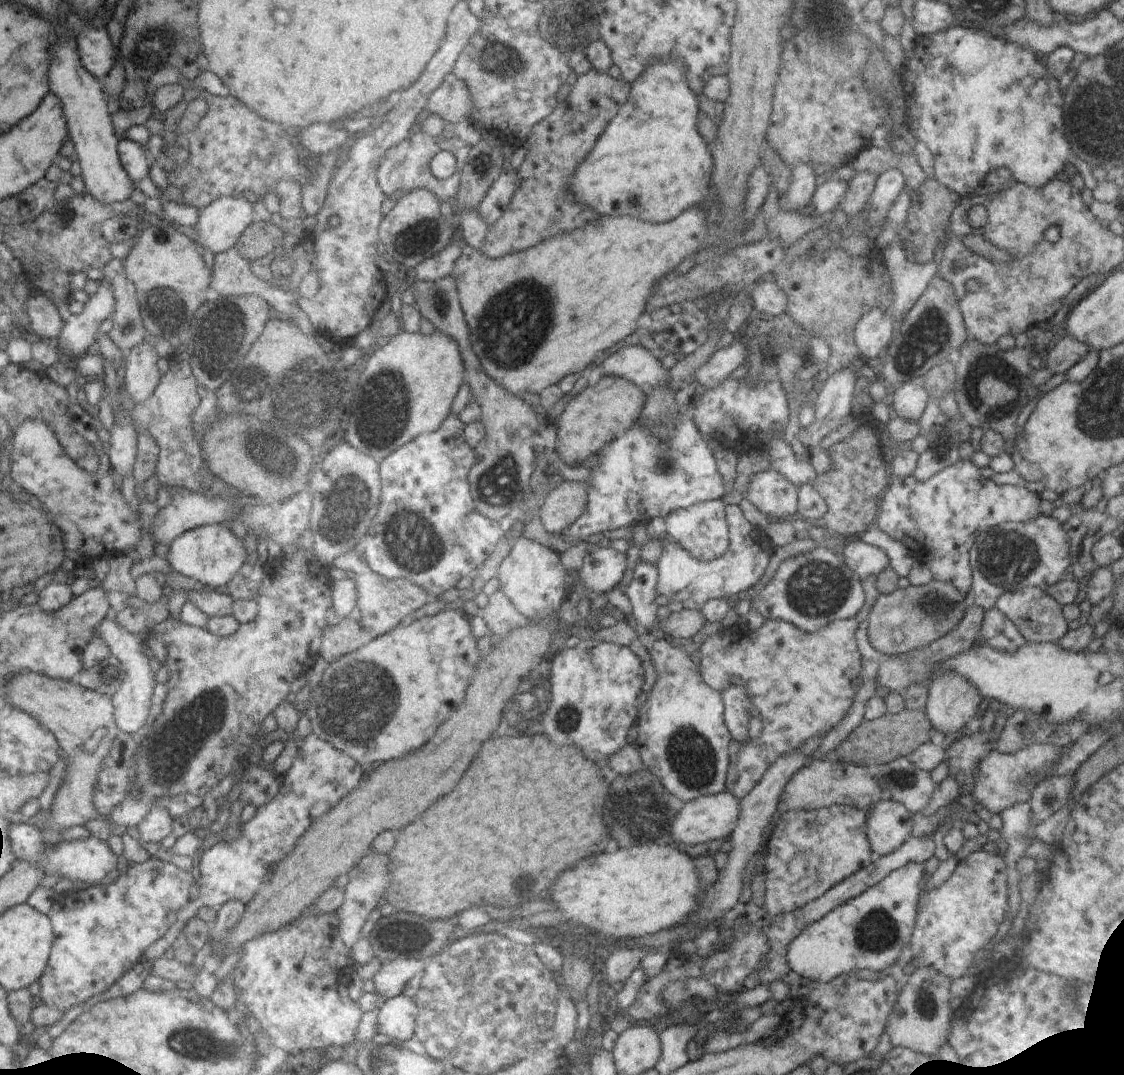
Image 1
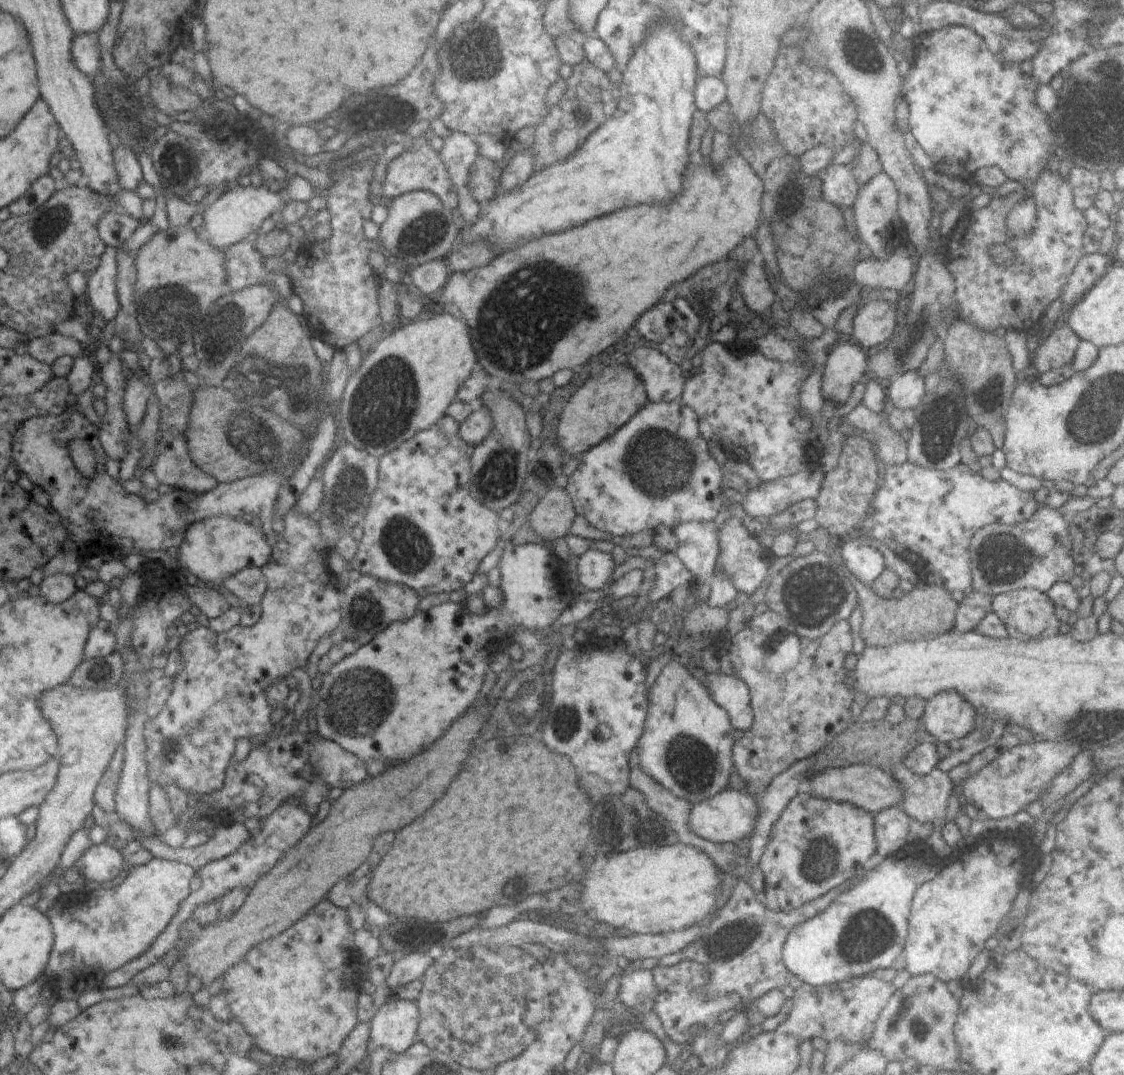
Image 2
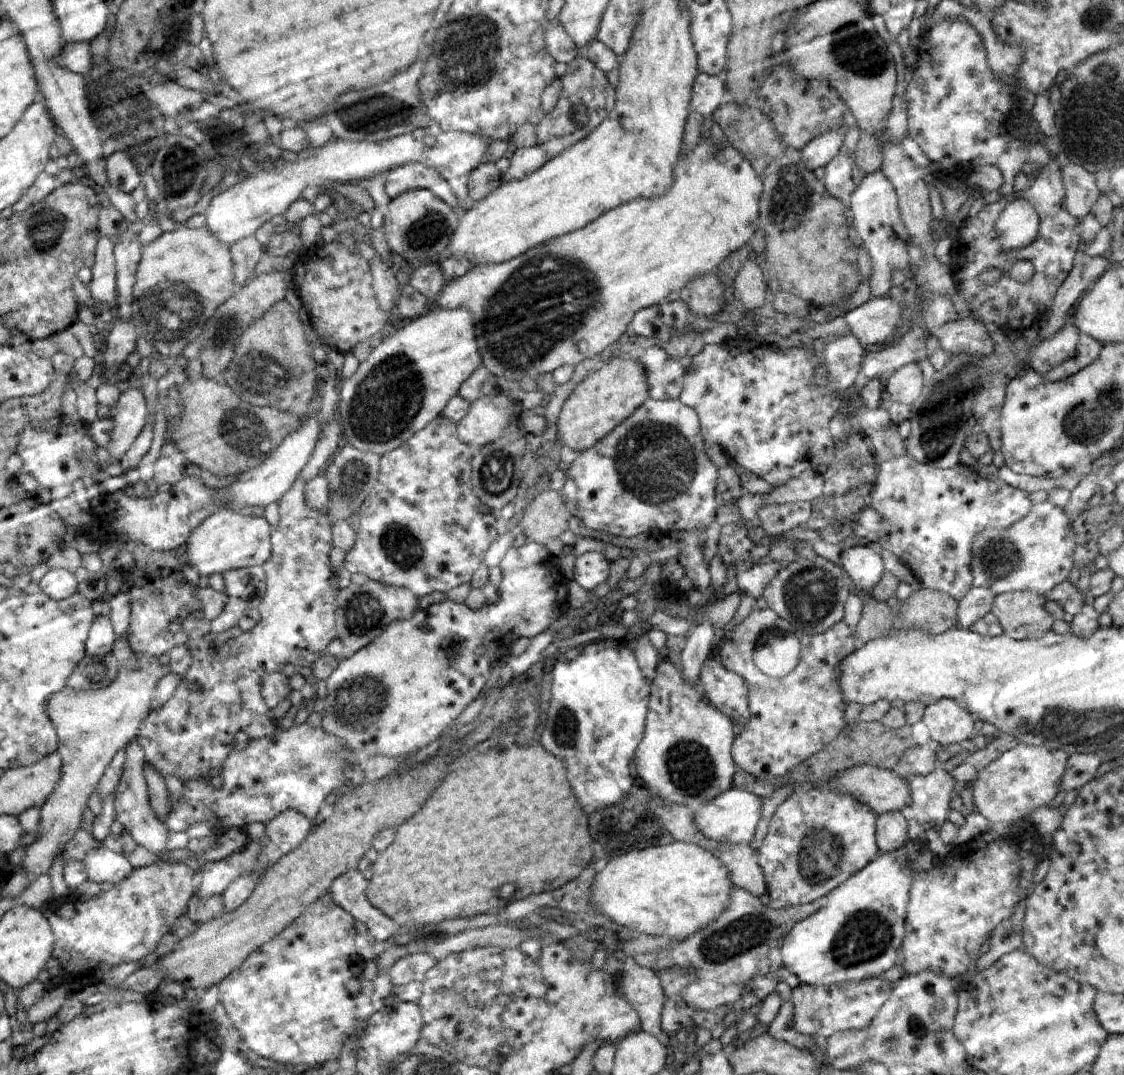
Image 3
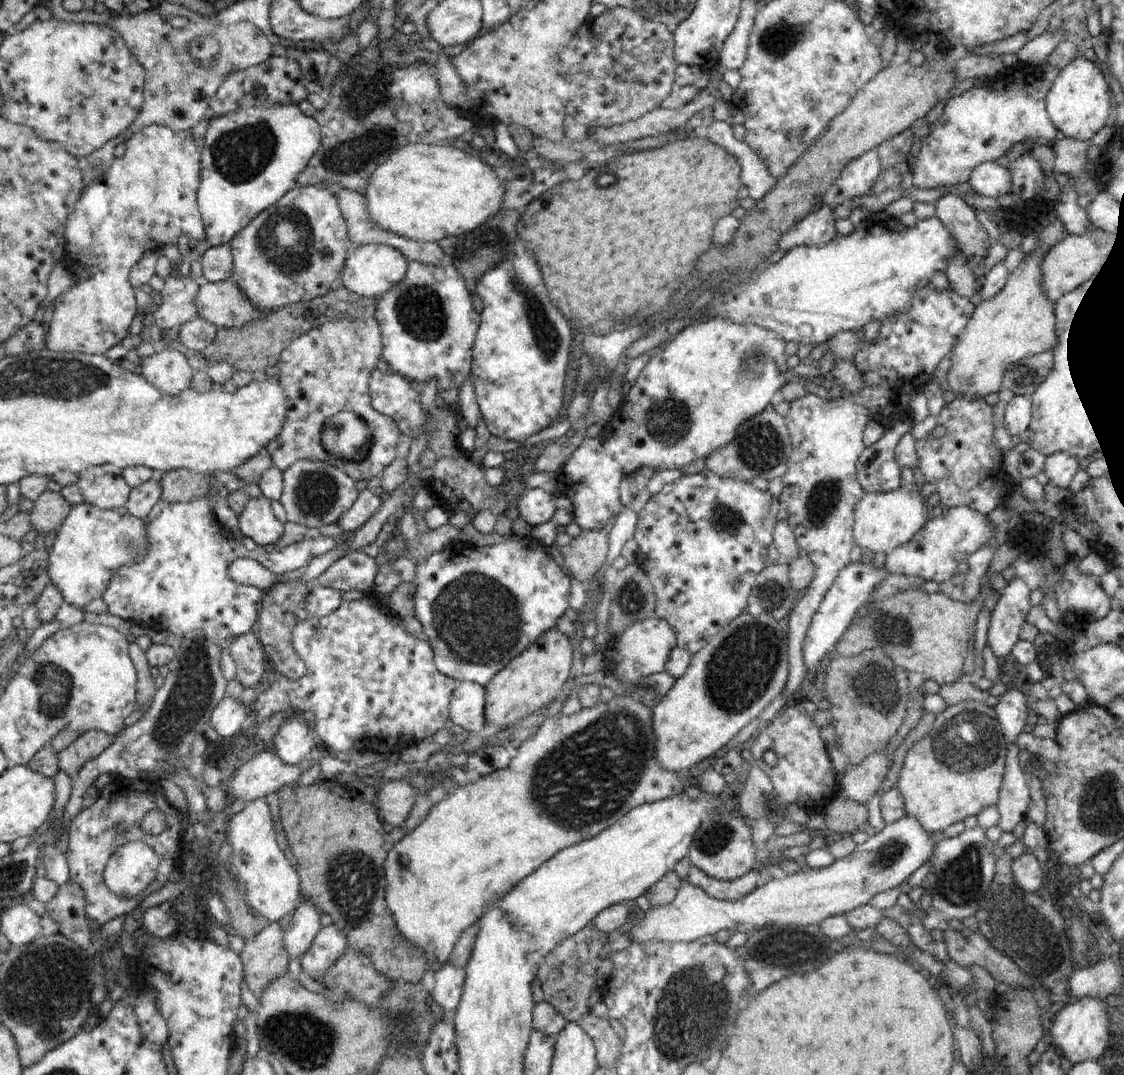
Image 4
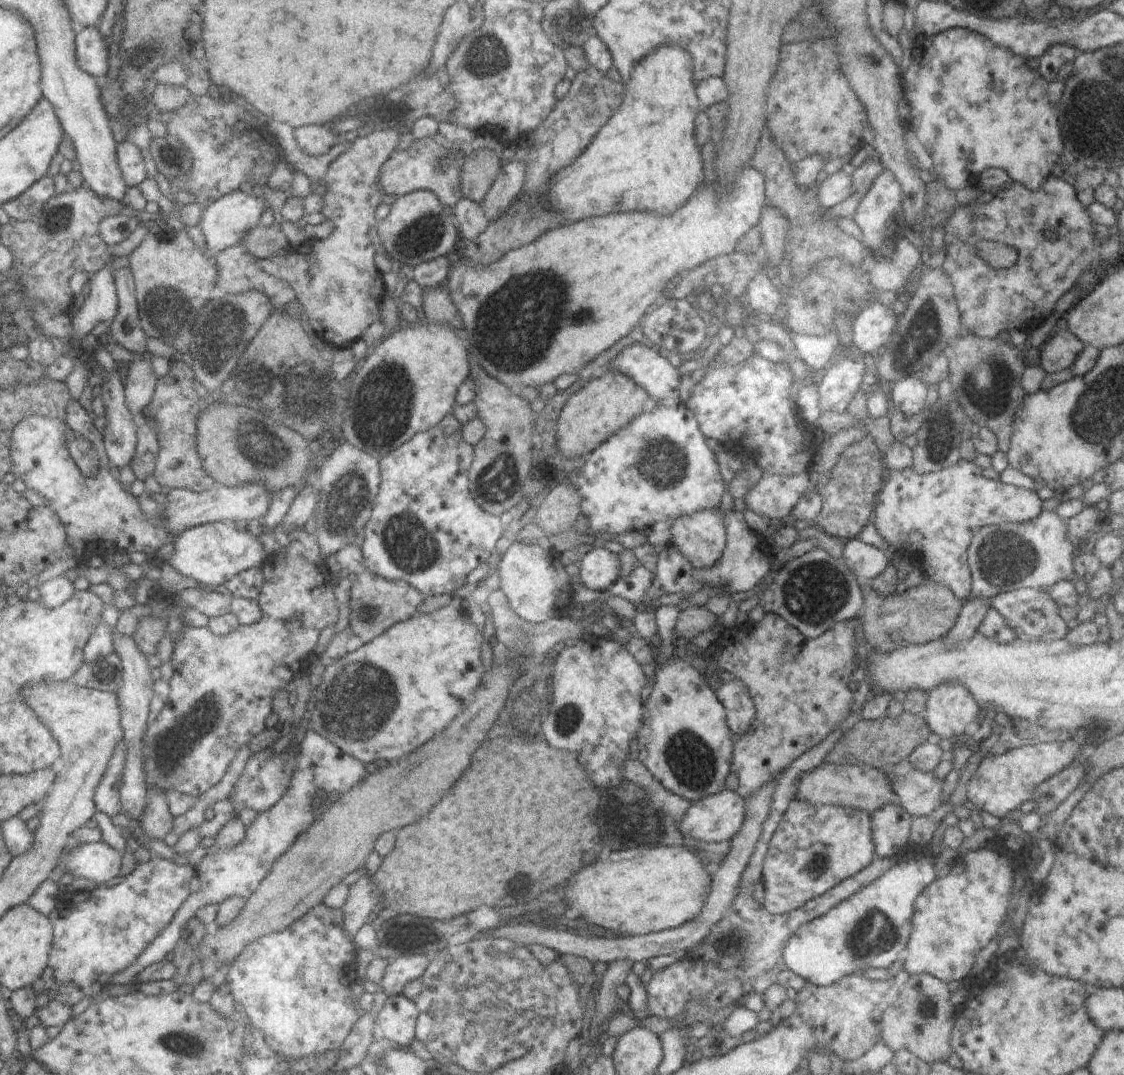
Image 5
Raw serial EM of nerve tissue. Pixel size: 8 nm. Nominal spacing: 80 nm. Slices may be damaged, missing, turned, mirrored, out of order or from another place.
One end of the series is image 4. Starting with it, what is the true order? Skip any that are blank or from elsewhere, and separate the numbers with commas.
4, 3, 2, 5, 1

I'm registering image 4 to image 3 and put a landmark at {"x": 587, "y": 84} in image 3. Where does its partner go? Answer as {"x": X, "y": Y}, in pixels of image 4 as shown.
{"x": 563, "y": 992}

